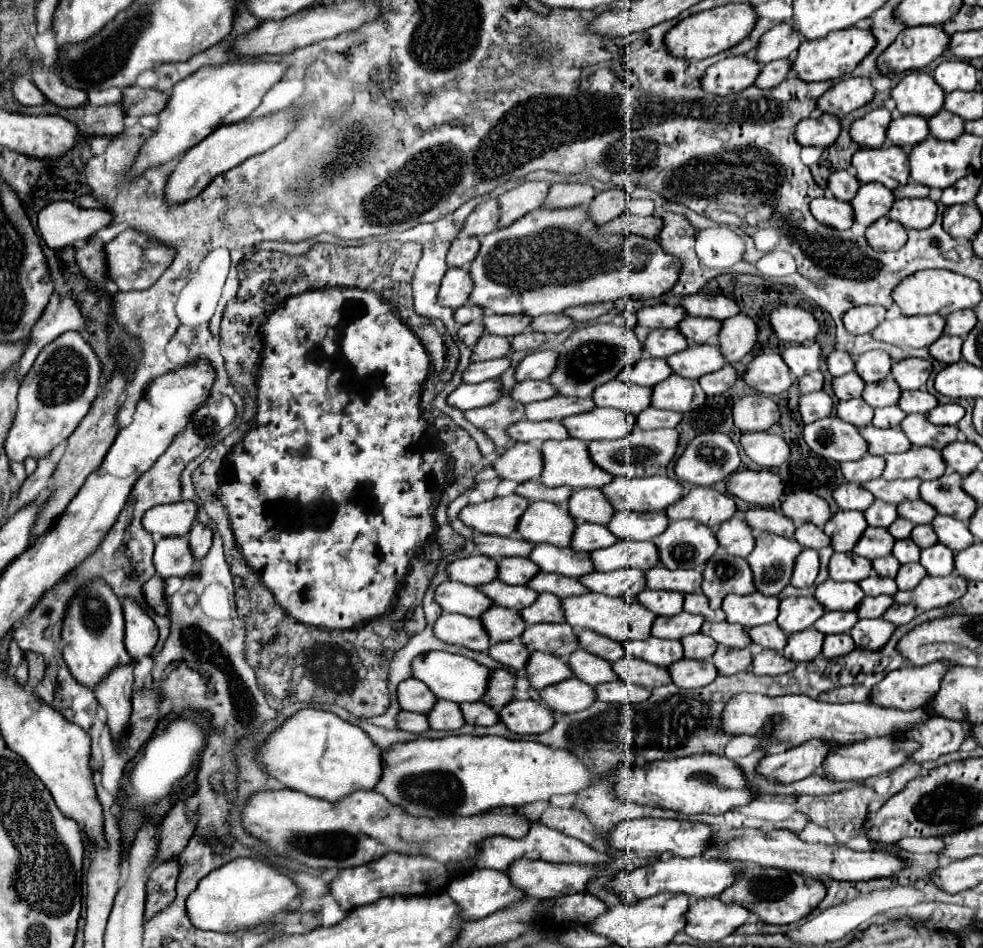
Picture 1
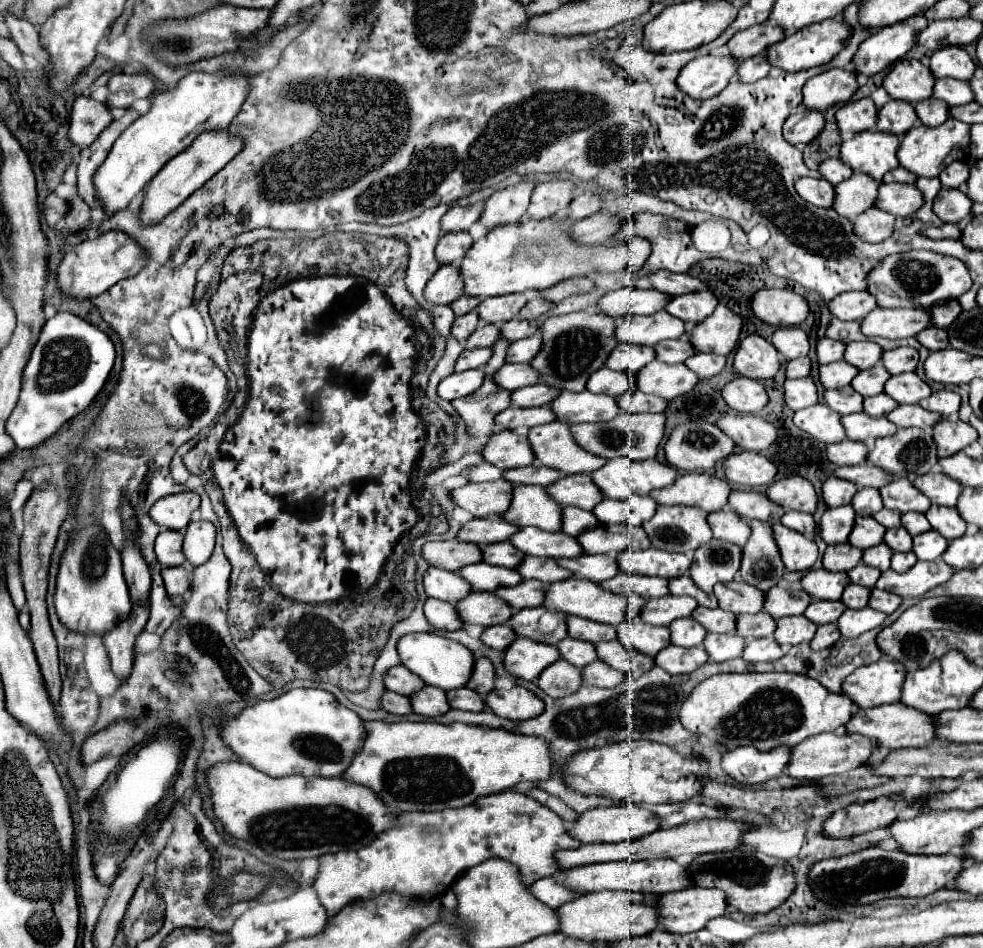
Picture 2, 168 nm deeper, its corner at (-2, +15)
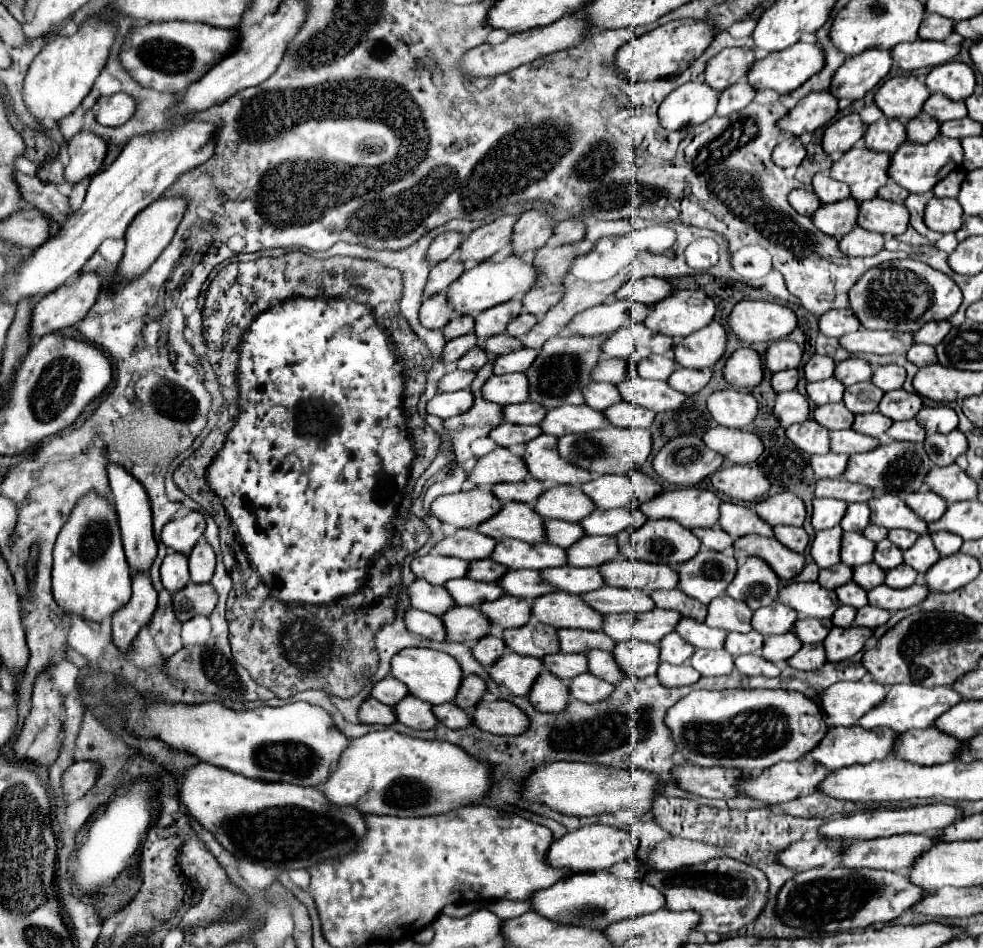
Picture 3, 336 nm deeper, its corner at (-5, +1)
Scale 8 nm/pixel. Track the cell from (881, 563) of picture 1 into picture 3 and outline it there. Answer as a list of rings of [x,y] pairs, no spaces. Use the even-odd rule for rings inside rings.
[[[866,563],[862,567],[854,567],[852,571],[854,571],[852,581],[858,583],[864,591],[870,591],[870,589],[882,585],[884,583],[884,575],[886,575],[876,563]]]

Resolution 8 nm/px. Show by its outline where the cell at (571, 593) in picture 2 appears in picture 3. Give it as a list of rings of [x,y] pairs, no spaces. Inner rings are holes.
[[[552,591],[534,599],[532,603],[534,621],[552,625],[554,629],[570,627],[570,629],[594,629],[602,627],[602,615],[592,611],[578,595],[570,595],[564,591]]]

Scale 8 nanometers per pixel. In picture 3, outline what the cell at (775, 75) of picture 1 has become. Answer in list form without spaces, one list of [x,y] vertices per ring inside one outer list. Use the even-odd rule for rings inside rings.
[[[738,81],[734,87],[728,87],[726,91],[722,91],[718,95],[716,115],[726,117],[726,115],[732,115],[732,113],[744,109],[754,99],[754,95],[756,95],[756,91],[746,81]]]

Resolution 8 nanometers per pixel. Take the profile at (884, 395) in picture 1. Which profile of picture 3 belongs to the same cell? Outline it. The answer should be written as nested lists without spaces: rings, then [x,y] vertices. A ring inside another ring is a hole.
[[[862,381],[862,383],[846,387],[842,401],[856,415],[858,413],[872,413],[878,409],[882,395],[884,393],[878,387],[874,387],[872,381]]]

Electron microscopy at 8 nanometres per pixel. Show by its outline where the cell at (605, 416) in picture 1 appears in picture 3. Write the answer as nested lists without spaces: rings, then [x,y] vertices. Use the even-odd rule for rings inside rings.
[[[562,405],[550,409],[542,419],[540,427],[544,433],[562,437],[568,433],[586,433],[586,431],[602,429],[606,427],[606,417],[604,413],[598,413],[588,405]]]

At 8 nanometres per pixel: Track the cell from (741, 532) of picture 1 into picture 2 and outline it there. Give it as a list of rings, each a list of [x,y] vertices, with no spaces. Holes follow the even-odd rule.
[[[733,509],[709,513],[707,521],[713,529],[715,539],[731,541],[731,543],[743,547],[747,543],[747,537],[751,537],[751,527]]]

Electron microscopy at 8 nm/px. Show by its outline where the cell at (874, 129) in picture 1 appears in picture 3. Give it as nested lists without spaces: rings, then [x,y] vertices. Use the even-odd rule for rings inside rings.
[[[856,113],[844,115],[830,123],[822,135],[822,149],[835,162],[864,135],[864,125]]]

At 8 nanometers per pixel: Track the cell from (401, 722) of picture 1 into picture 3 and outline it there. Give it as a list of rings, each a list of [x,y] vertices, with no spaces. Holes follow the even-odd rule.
[[[368,697],[358,709],[358,721],[368,723],[368,725],[374,725],[374,723],[392,725],[396,723],[396,717],[394,717],[392,707],[378,703],[374,697]]]

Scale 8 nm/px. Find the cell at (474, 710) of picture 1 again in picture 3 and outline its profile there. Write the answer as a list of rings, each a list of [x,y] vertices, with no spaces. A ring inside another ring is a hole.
[[[444,703],[444,705],[434,705],[432,707],[436,719],[446,725],[448,729],[462,729],[462,727],[468,727],[472,721],[470,721],[470,715],[466,711],[462,711],[458,705],[454,703]]]

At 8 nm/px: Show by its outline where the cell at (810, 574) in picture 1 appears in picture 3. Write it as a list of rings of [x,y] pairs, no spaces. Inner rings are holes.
[[[746,535],[746,537],[738,537],[734,541],[736,559],[744,559],[750,555],[754,555],[758,559],[766,559],[766,563],[770,563],[770,569],[782,581],[792,581],[794,575],[798,575],[800,569],[804,567],[804,555],[788,551],[776,539],[768,539],[768,537],[760,537],[760,535]]]

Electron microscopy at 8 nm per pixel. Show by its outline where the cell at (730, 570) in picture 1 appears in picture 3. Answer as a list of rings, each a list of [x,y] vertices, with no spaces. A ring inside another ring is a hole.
[[[710,549],[698,551],[694,559],[676,567],[678,589],[686,595],[708,605],[714,597],[722,595],[736,573],[736,559],[728,553]]]

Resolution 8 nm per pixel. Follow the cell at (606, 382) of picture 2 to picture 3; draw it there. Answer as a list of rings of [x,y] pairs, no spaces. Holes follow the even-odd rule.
[[[590,383],[590,387],[586,387],[582,395],[584,395],[586,405],[590,405],[596,411],[606,411],[610,405],[622,401],[618,387],[612,383]]]

